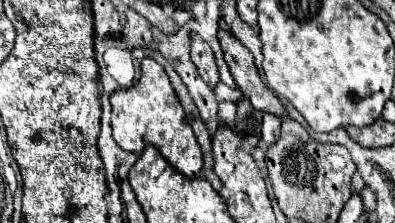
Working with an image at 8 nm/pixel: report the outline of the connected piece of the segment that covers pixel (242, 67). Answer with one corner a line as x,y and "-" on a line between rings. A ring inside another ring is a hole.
219,29
217,39
221,43
221,49
225,53
225,63
229,65
229,71
237,87
251,101
251,105
259,111
283,117
283,105
277,99
277,95
271,89
267,89
267,85
261,81
251,51
247,51
247,47
237,37
233,37
231,31

